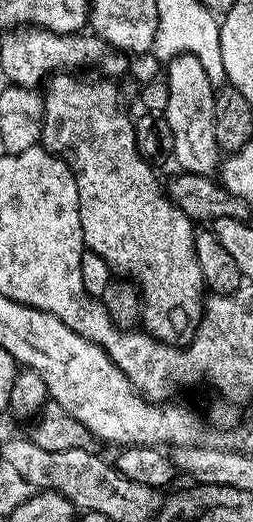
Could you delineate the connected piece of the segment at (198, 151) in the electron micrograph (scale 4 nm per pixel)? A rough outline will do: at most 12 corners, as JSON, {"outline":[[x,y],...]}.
{"outline":[[190,53],[167,62],[172,157],[212,177],[217,90]]}

